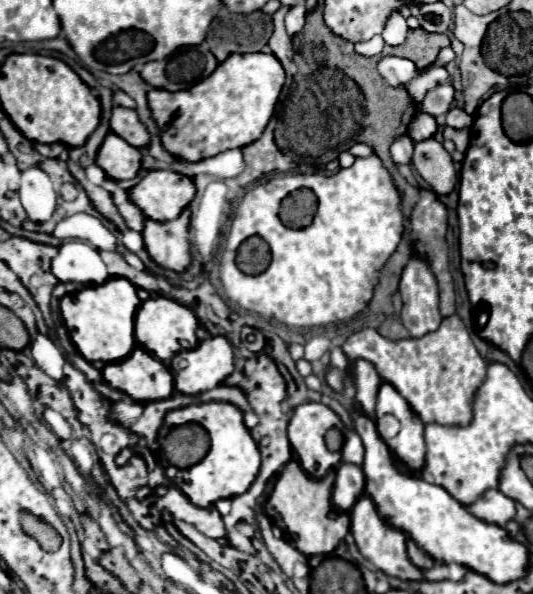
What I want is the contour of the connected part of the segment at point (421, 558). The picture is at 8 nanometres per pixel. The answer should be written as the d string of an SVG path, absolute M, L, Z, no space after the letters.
M407 540L407 556L419 570L429 570L435 564L433 558L429 558L413 540Z

